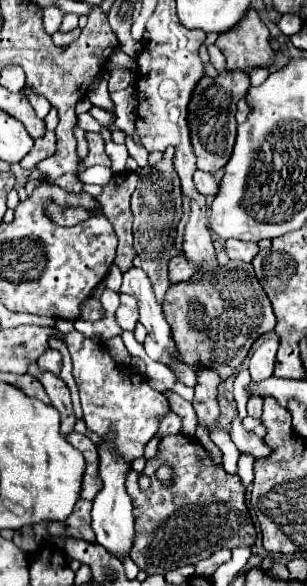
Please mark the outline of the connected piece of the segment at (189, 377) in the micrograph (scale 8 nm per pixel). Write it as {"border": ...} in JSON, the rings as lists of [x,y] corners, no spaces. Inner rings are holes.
{"border":[[[175,361],[175,363],[173,363],[173,373],[177,375],[177,379],[179,379],[181,383],[185,383],[185,385],[189,385],[189,387],[195,387],[195,385],[197,385],[197,375],[195,375],[195,371],[193,371],[189,365]]]}

